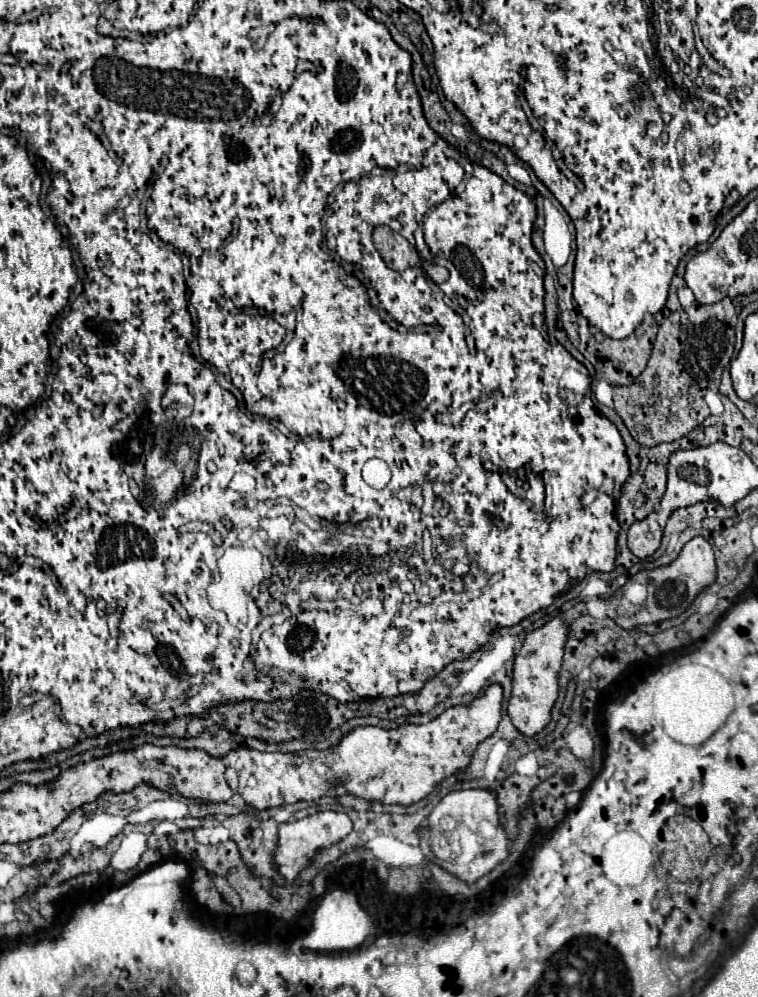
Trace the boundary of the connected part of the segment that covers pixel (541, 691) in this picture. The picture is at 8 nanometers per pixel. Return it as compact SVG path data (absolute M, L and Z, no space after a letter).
M554 617L544 627L526 635L524 645L514 661L514 687L508 705L508 715L518 727L518 731L528 737L542 731L550 721L550 711L558 697L558 671L562 665L568 635L568 625L560 617Z

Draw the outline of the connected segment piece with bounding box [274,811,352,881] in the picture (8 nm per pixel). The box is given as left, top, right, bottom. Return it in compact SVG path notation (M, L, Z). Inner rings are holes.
M318 811L310 817L286 823L284 827L280 827L280 835L278 835L278 853L274 853L274 859L278 861L278 867L282 869L282 875L286 877L286 881L294 881L296 875L310 863L310 859L314 857L314 853L320 847L328 847L340 839L344 839L348 833L352 831L352 821L346 813L338 813L338 811Z

